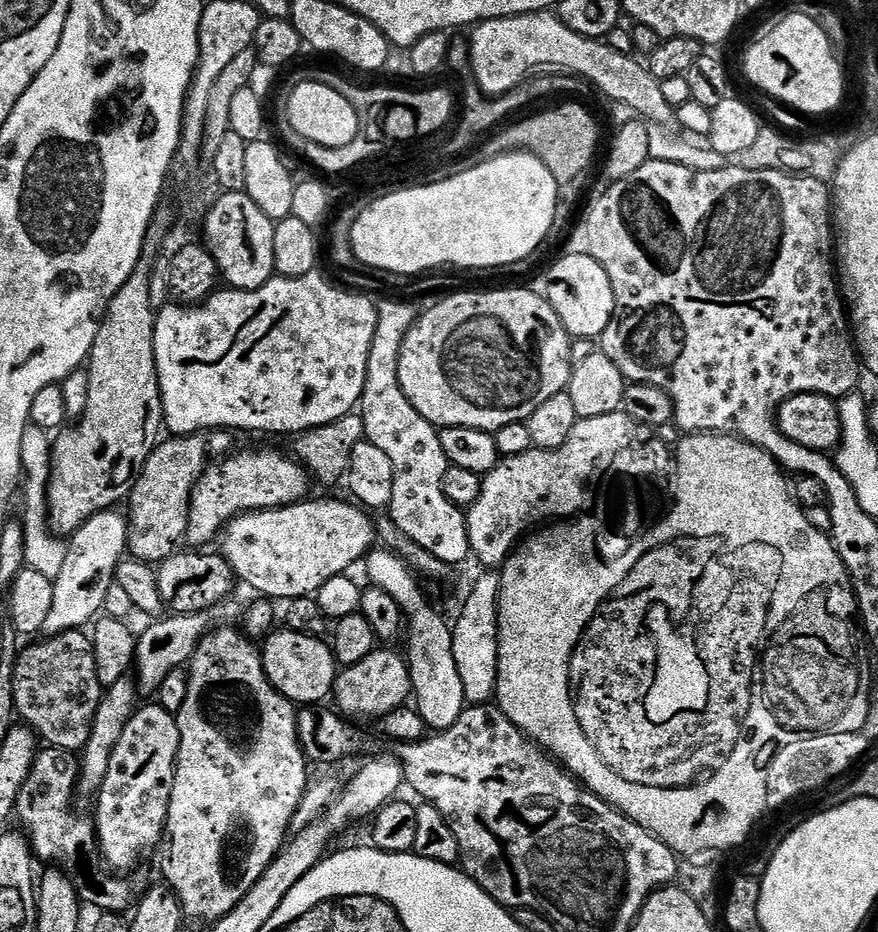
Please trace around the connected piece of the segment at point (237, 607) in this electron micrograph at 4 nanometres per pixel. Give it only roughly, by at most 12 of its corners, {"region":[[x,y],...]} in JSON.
{"region":[[229,598],[211,612],[153,619],[136,638],[139,691],[159,693],[216,622],[241,619]]}

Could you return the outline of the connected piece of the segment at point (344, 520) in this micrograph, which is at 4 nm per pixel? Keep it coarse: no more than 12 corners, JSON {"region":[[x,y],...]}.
{"region":[[363,507],[241,514],[222,555],[273,602],[315,597],[372,552]]}

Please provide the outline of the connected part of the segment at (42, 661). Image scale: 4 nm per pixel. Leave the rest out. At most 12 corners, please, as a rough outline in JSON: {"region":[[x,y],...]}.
{"region":[[91,637],[19,653],[15,713],[51,747],[83,751],[104,693]]}

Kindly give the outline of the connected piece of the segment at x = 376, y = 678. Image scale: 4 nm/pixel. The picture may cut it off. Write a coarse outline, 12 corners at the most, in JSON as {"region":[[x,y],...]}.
{"region":[[377,650],[337,675],[335,707],[389,716],[412,695],[408,661]]}

